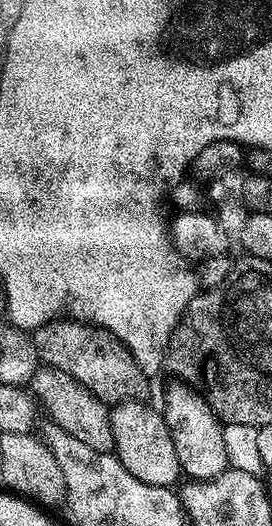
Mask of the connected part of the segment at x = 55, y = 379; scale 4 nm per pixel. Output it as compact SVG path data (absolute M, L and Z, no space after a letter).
M39 367L30 381L30 391L36 397L39 407L48 411L49 418L56 423L55 427L59 431L78 438L78 442L90 446L90 450L95 452L113 451L114 430L110 426L112 414L109 405L103 404L97 396L90 394L90 390L70 378L70 374L57 368Z

